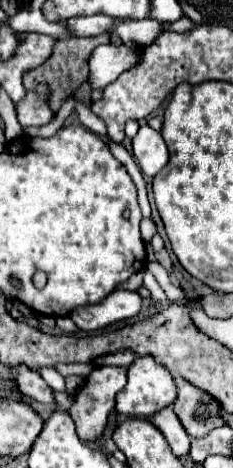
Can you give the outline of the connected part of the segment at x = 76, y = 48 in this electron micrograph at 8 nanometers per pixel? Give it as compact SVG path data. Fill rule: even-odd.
M101 33L97 37L81 37L81 39L59 39L55 43L53 55L41 67L35 67L35 69L25 73L25 77L23 77L25 89L35 89L39 83L49 85L49 89L51 89L49 105L51 105L53 113L57 113L59 107L61 107L61 101L65 101L65 97L69 97L69 89L77 91L79 85L87 81L87 75L89 75L89 69L87 69L89 51L95 49L97 45L101 45L101 43L109 43L109 33Z

